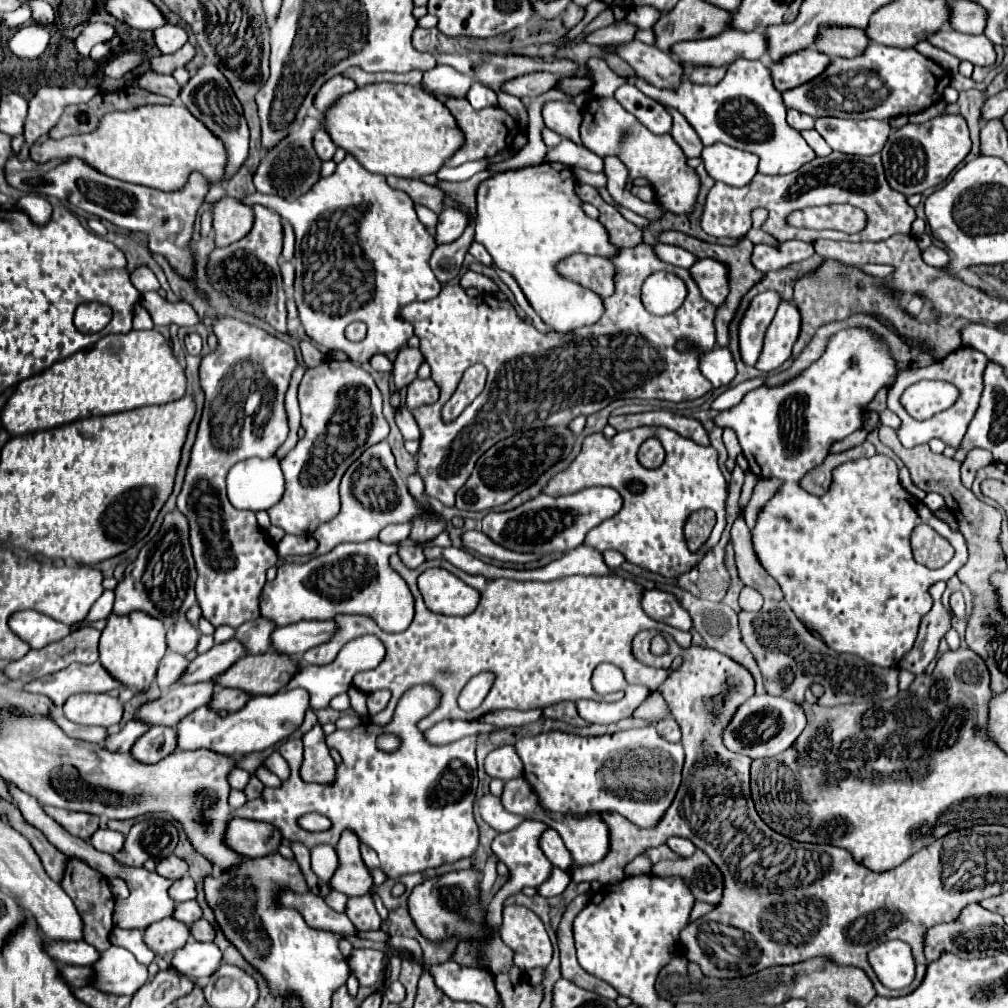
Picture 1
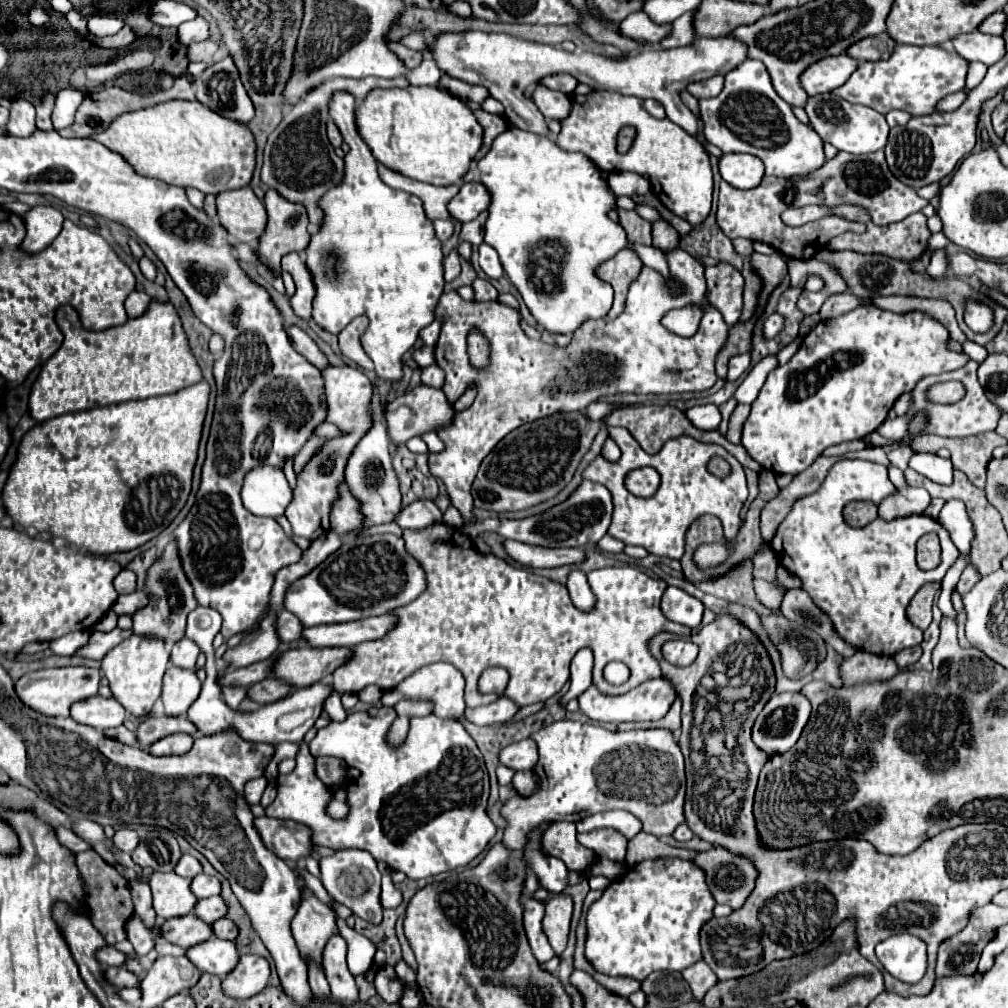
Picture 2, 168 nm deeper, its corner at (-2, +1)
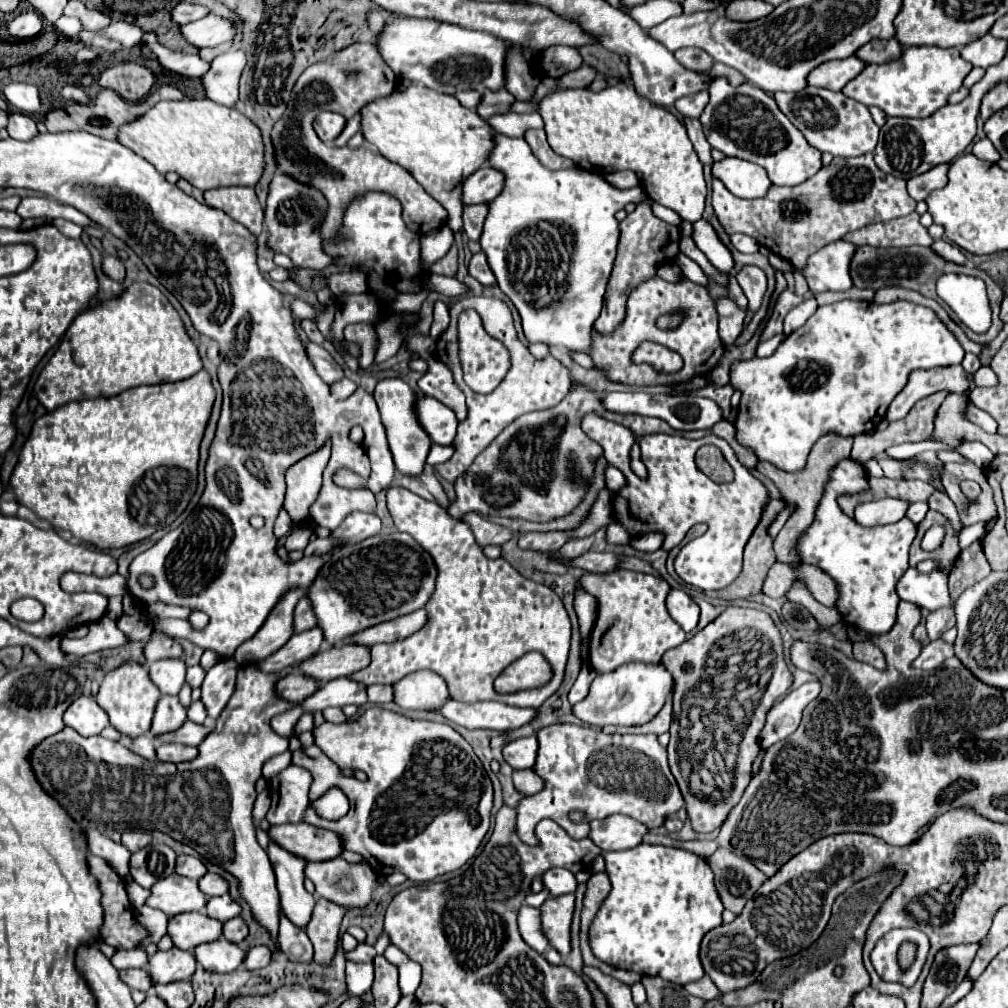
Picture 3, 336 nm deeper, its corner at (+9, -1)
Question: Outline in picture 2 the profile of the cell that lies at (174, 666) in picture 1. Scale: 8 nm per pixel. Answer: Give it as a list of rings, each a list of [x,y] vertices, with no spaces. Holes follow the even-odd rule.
[[[170,665],[170,669],[164,675],[164,689],[162,689],[164,713],[168,717],[184,715],[190,709],[190,705],[198,699],[200,687],[202,683],[198,681],[194,671]]]

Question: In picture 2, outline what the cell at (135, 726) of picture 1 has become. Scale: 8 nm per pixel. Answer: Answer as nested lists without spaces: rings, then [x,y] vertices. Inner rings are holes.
[[[148,717],[146,721],[140,723],[140,727],[136,729],[138,741],[142,749],[148,749],[154,741],[172,735],[172,733],[188,733],[188,735],[196,735],[198,729],[192,721],[188,721],[188,717],[160,717],[160,719],[152,719]]]

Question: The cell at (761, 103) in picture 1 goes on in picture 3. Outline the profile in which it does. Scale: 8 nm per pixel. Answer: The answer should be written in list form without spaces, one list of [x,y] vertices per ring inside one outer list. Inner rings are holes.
[[[715,77],[709,83],[709,103],[701,113],[703,133],[713,149],[729,157],[741,157],[761,165],[771,183],[797,185],[821,169],[821,153],[807,143],[803,133],[779,111],[775,99],[753,83],[731,85],[727,77]]]

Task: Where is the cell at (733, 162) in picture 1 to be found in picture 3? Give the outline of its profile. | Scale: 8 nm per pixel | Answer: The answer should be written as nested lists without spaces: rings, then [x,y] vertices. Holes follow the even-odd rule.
[[[725,157],[723,161],[713,163],[713,177],[723,181],[733,195],[743,199],[763,197],[771,185],[767,173],[759,165],[739,157]]]

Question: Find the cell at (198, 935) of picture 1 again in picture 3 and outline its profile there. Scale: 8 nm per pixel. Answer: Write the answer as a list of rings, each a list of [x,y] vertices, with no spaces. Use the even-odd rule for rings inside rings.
[[[233,917],[229,921],[223,923],[223,937],[231,943],[241,943],[247,937],[247,925],[243,923],[243,919]]]

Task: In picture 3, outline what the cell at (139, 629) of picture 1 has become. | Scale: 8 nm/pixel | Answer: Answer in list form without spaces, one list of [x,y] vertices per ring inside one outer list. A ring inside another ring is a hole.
[[[125,661],[123,665],[105,673],[95,699],[107,711],[109,721],[115,729],[119,729],[127,737],[139,737],[151,727],[151,715],[155,711],[155,703],[159,701],[159,695],[161,693],[151,681],[147,669],[137,661]]]

